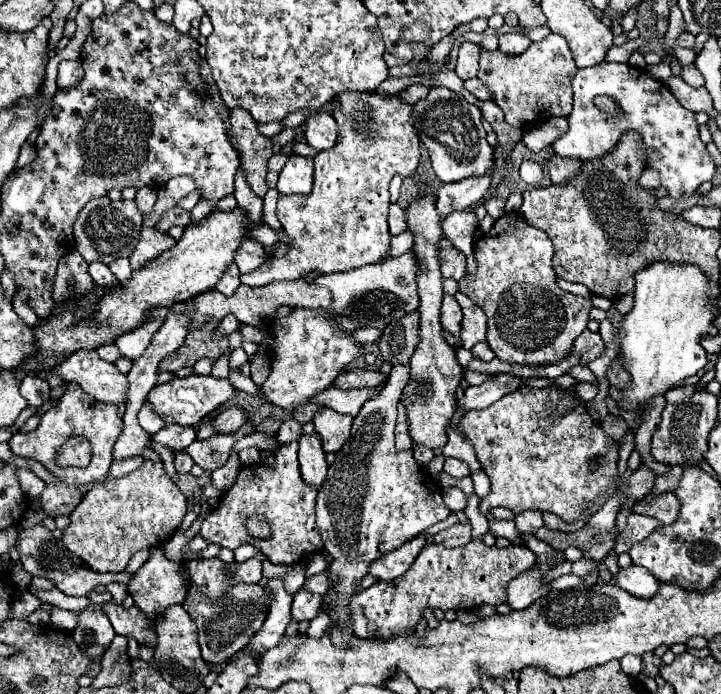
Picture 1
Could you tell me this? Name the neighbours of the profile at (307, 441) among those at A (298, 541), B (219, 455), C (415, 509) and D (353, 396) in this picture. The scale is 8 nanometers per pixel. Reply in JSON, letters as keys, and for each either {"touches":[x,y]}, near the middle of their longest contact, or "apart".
{"A":{"touches":[299,470]},"B":"apart","C":{"touches":[324,479]},"D":"apart"}

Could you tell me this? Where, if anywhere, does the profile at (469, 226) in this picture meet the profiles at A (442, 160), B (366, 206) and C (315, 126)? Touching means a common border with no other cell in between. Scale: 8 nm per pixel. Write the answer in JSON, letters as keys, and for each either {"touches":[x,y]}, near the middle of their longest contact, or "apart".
{"A":"apart","B":"apart","C":"apart"}

